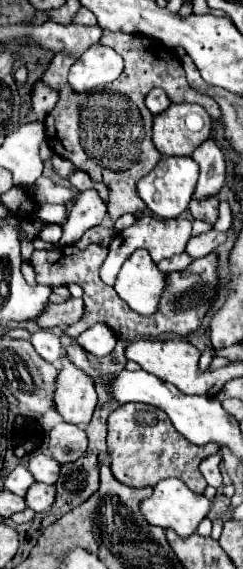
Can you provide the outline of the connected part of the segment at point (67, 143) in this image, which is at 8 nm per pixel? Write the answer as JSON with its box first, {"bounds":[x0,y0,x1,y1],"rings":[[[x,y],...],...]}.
{"bounds":[41,31,219,219],"rings":[[[105,31],[101,43],[109,43],[125,59],[125,69],[119,79],[107,85],[107,95],[75,95],[69,87],[68,74],[76,57],[55,55],[49,69],[41,77],[41,81],[53,87],[59,93],[59,101],[55,109],[45,117],[45,133],[47,145],[61,157],[75,163],[79,169],[87,171],[93,181],[105,181],[111,189],[109,195],[109,215],[113,219],[123,213],[141,215],[149,209],[145,201],[137,193],[137,183],[143,175],[147,175],[153,165],[161,159],[161,153],[155,149],[151,141],[151,111],[145,107],[145,95],[153,87],[161,87],[171,103],[199,103],[213,119],[219,119],[219,105],[193,91],[185,79],[185,71],[179,65],[179,57],[159,41],[153,41],[145,35],[129,35],[129,33],[109,33]]]}

